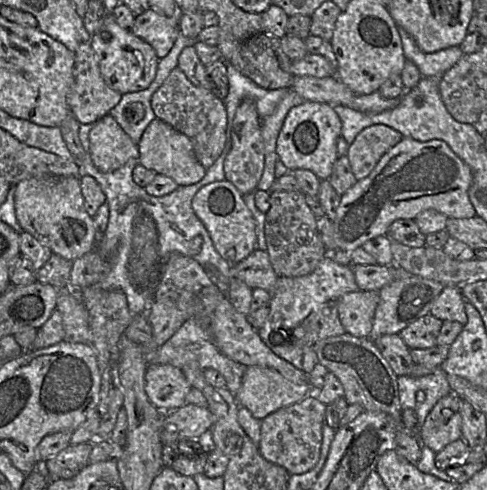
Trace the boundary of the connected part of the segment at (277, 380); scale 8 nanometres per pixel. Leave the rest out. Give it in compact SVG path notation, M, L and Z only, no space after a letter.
M251 366L243 374L236 397L241 407L262 420L310 394L314 394L310 383L296 384L273 369Z

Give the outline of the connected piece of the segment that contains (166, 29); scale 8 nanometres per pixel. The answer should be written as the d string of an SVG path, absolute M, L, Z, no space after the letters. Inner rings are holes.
M153 8L136 16L130 31L148 43L159 59L170 52L179 36L175 20Z

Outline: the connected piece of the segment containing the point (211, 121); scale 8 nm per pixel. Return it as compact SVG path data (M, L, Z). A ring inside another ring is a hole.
M174 68L151 97L155 117L188 136L197 160L206 169L222 155L227 144L228 115L223 99L213 91L195 86L179 68Z

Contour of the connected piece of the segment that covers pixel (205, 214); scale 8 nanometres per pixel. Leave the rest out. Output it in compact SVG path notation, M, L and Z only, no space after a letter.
M216 181L200 188L194 195L192 209L207 229L216 251L231 264L246 259L256 250L255 221L243 194L229 181Z

